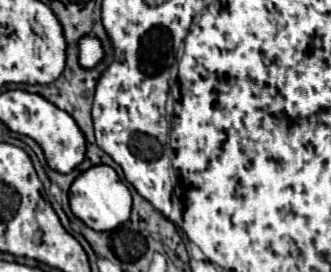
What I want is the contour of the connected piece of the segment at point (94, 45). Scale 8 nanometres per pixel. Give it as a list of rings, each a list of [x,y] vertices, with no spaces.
[[[83,37],[81,43],[79,43],[79,63],[83,67],[95,67],[101,59],[103,59],[103,47],[101,47],[101,41],[97,37]]]

